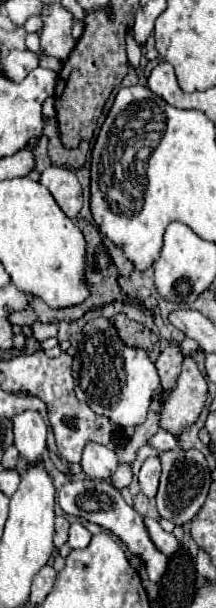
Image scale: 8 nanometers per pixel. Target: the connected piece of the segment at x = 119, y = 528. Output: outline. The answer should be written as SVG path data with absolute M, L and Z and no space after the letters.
M96 478L70 480L58 492L58 502L60 502L60 508L66 514L84 518L84 520L94 522L94 524L100 524L102 528L108 528L112 534L120 536L120 540L128 546L132 556L138 556L142 560L142 564L144 564L144 568L148 572L148 578L152 582L160 582L160 578L166 574L168 558L152 544L152 540L148 536L148 530L146 530L146 524L144 524L144 518L136 512L136 508L126 504L122 494L112 484L108 484L104 480L96 480Z

